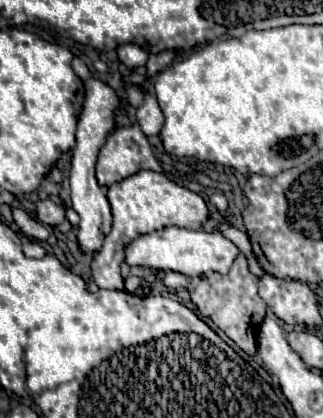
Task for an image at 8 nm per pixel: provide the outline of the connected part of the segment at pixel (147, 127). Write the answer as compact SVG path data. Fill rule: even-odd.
M146 93L146 99L142 105L141 112L136 112L136 119L140 129L150 137L150 135L158 135L162 125L164 125L164 115L158 107L158 101Z

